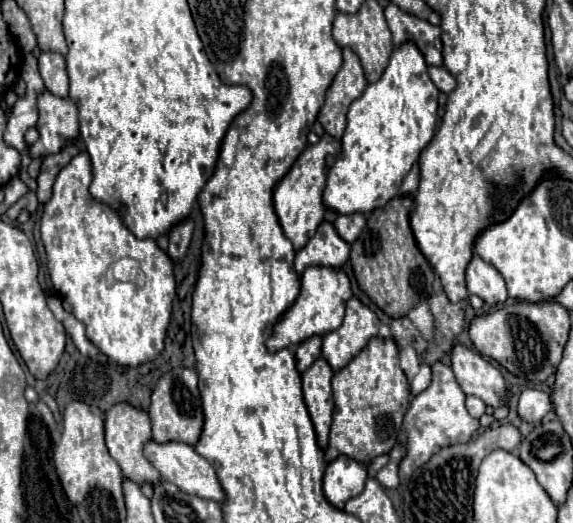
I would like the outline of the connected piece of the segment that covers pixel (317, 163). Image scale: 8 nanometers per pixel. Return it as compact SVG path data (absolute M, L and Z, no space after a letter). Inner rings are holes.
M328 133L322 135L316 145L308 145L302 151L294 167L284 175L284 179L274 189L274 209L276 209L278 221L282 223L284 235L294 243L296 251L298 247L302 247L302 243L306 243L306 239L310 239L310 235L314 235L318 223L322 223L324 219L326 207L322 203L322 195L326 187L326 157L328 155L338 157L340 151L342 151L340 139L334 139Z

